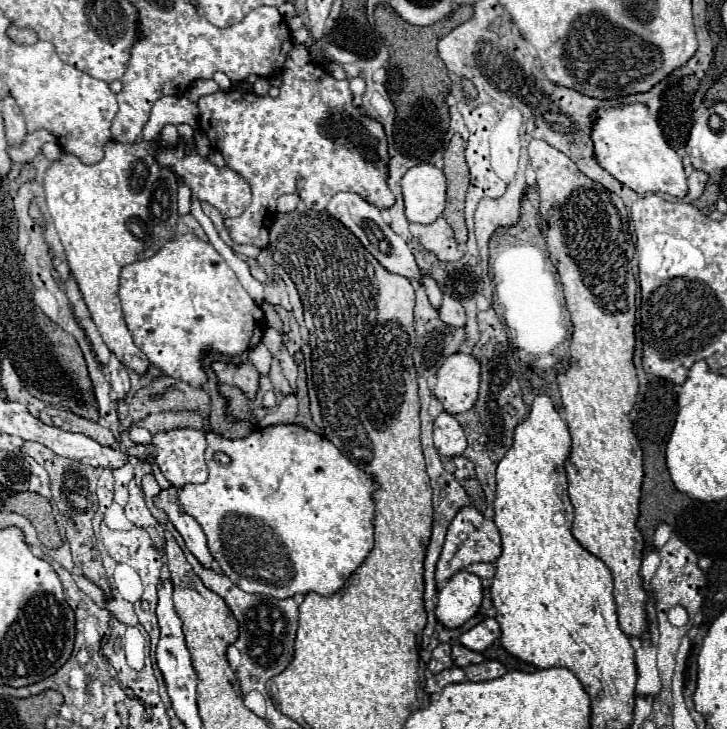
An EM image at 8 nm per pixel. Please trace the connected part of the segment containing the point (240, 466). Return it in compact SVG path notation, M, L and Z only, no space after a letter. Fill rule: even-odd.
M296 424L258 428L238 440L206 432L206 440L206 464L210 476L204 484L180 488L178 500L184 512L202 526L210 554L224 574L248 594L266 594L278 600L296 594L306 596L310 592L334 596L342 590L352 572L374 548L374 492L380 488L374 476L342 456L328 438ZM216 452L230 456L230 464L224 466L216 462Z

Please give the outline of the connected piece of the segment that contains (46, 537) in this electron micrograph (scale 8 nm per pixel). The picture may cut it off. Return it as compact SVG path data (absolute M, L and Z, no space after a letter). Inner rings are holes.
M18 492L8 498L6 508L26 516L38 530L38 538L46 548L62 546L62 538L58 534L58 526L52 516L52 506L48 498L34 492Z

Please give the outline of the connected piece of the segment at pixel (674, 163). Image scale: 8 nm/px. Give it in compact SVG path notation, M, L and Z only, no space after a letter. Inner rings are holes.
M636 102L614 108L598 108L592 114L590 136L594 142L596 162L634 192L662 192L674 198L684 198L688 194L682 158L672 146L668 146L656 118L650 114L646 104Z

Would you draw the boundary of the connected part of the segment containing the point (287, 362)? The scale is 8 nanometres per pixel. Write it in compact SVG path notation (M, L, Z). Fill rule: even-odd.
M282 348L280 352L280 364L282 364L282 370L284 370L284 376L288 378L290 382L290 388L292 388L292 394L296 394L296 376L298 376L298 366L294 362L294 358L286 352L286 348Z

